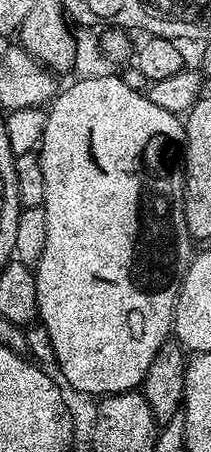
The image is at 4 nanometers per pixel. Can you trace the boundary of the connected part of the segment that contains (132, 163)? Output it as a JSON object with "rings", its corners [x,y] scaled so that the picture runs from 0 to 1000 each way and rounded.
{"rings":[[[521,164],[346,184],[308,199],[299,192],[223,237],[218,292],[180,325],[199,389],[218,389],[204,454],[218,469],[218,558],[199,558],[199,575],[161,593],[180,637],[180,704],[218,735],[237,735],[237,761],[256,761],[256,788],[289,838],[303,834],[379,872],[592,872],[678,847],[692,814],[711,810],[711,796],[730,796],[730,779],[749,779],[749,770],[801,754],[820,737],[829,668],[891,580],[919,564],[919,531],[891,520],[872,485],[872,272],[839,254],[787,248],[787,239],[749,239],[749,230],[706,221],[697,206],[664,206],[588,186],[569,168]]]}

